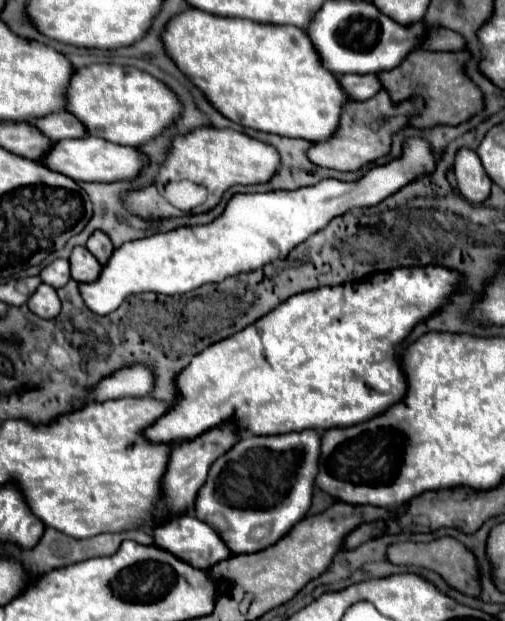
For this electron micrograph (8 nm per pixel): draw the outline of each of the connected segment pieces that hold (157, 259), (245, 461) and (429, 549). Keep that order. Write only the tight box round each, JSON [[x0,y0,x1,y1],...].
[[78,138,436,314],[194,430,322,554],[388,536,482,596]]

